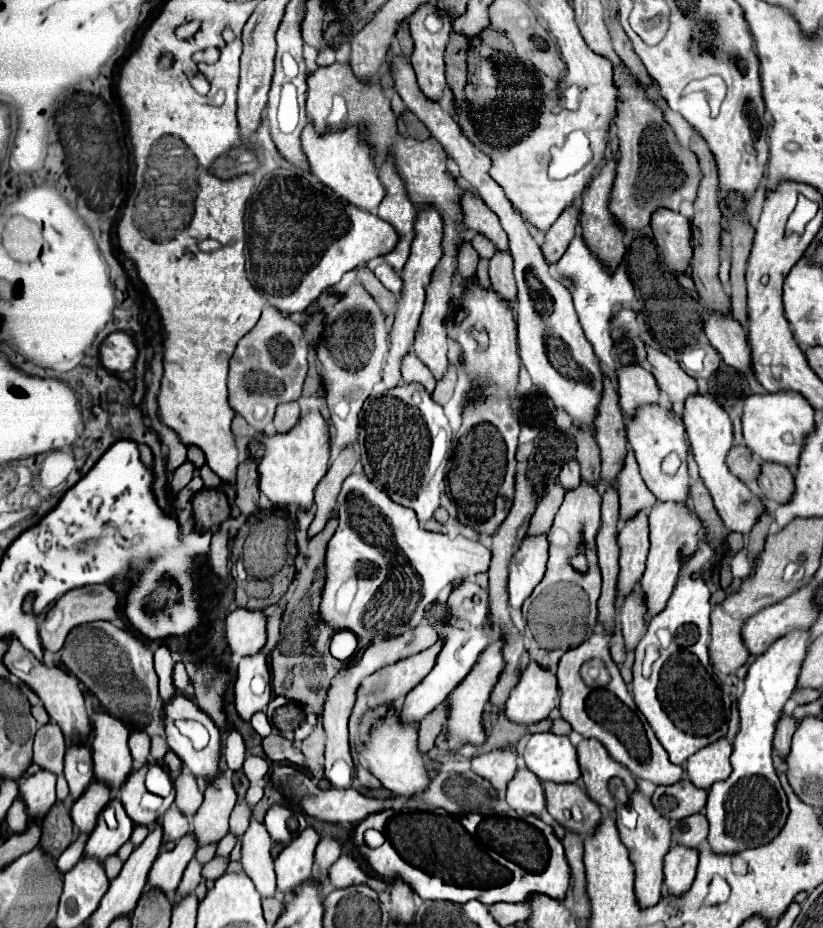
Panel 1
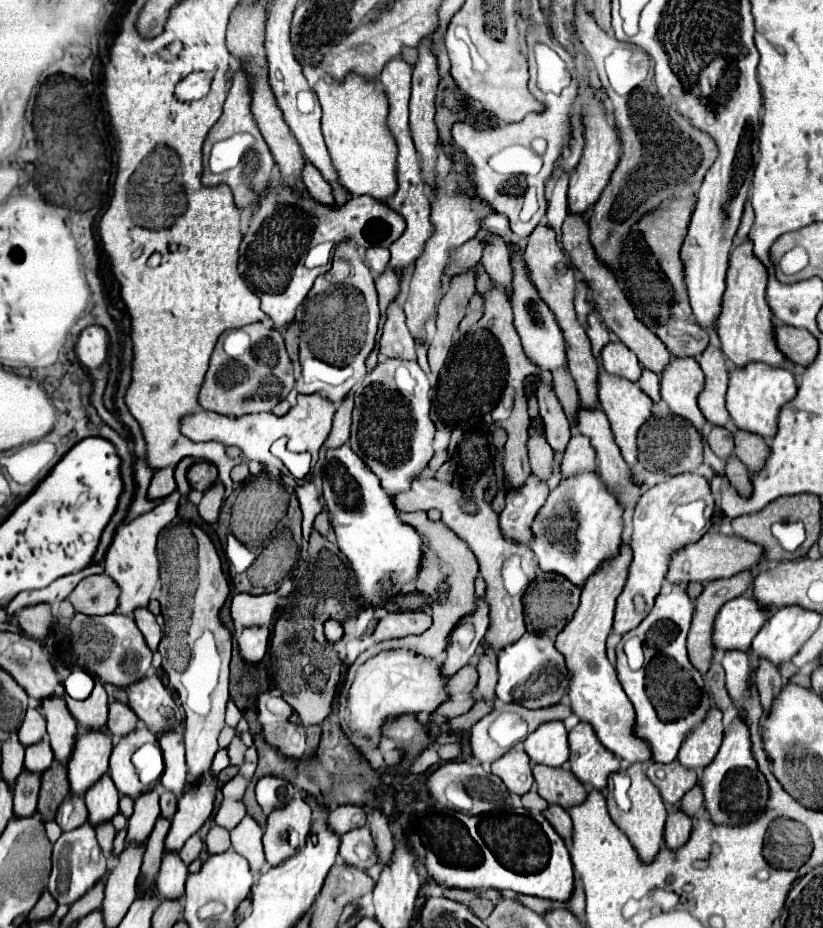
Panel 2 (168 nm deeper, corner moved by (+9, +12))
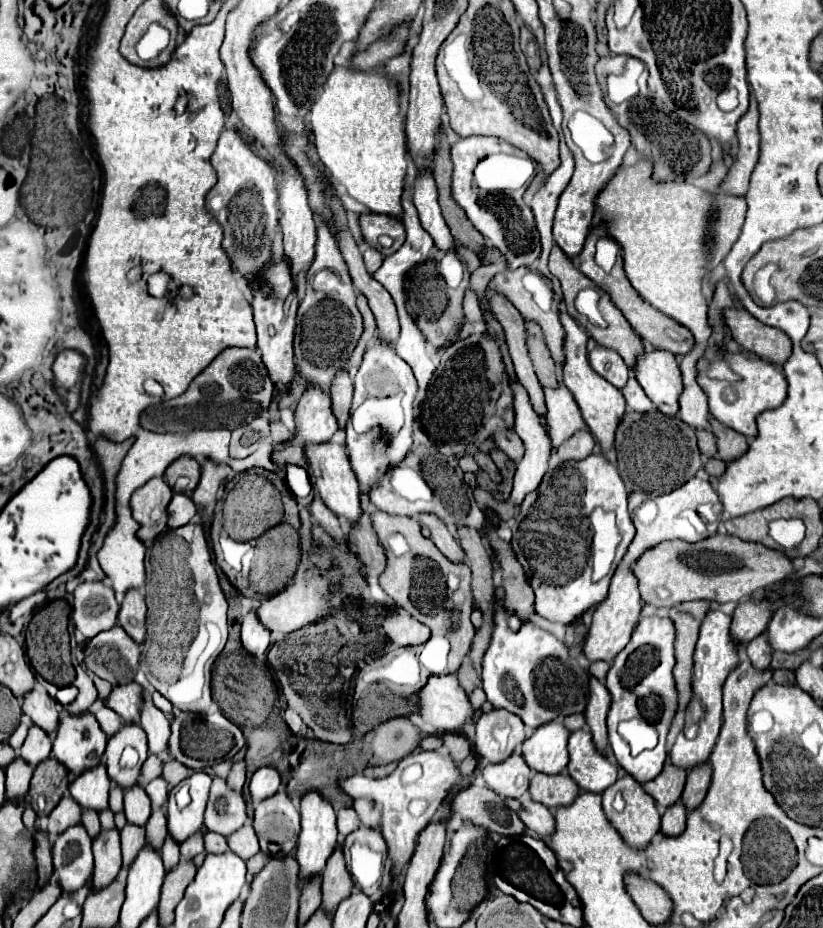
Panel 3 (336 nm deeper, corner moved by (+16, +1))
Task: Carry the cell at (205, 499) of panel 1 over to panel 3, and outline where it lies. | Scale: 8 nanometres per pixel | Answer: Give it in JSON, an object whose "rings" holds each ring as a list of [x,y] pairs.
{"rings":[[[180,456],[176,462],[172,462],[172,466],[168,466],[164,480],[172,490],[188,494],[200,480],[200,464],[192,456]]]}

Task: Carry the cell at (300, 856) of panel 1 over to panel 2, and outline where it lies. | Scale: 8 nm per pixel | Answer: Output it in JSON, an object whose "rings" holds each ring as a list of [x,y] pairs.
{"rings":[[[295,797],[283,809],[275,809],[267,819],[267,829],[263,835],[265,857],[271,867],[287,861],[305,843],[311,829],[311,807]]]}

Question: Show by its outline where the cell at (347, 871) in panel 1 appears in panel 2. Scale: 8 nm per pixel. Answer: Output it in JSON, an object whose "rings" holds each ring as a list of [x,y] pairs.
{"rings":[[[367,825],[341,835],[339,861],[353,865],[353,867],[359,867],[359,869],[365,869],[365,867],[371,867],[377,863],[375,843],[371,841]]]}

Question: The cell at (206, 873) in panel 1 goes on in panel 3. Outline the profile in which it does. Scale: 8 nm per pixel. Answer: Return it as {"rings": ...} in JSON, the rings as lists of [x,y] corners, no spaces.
{"rings":[[[206,832],[204,836],[204,844],[206,844],[206,852],[226,852],[228,846],[226,846],[226,838],[220,836],[220,834],[212,834],[212,832]]]}

